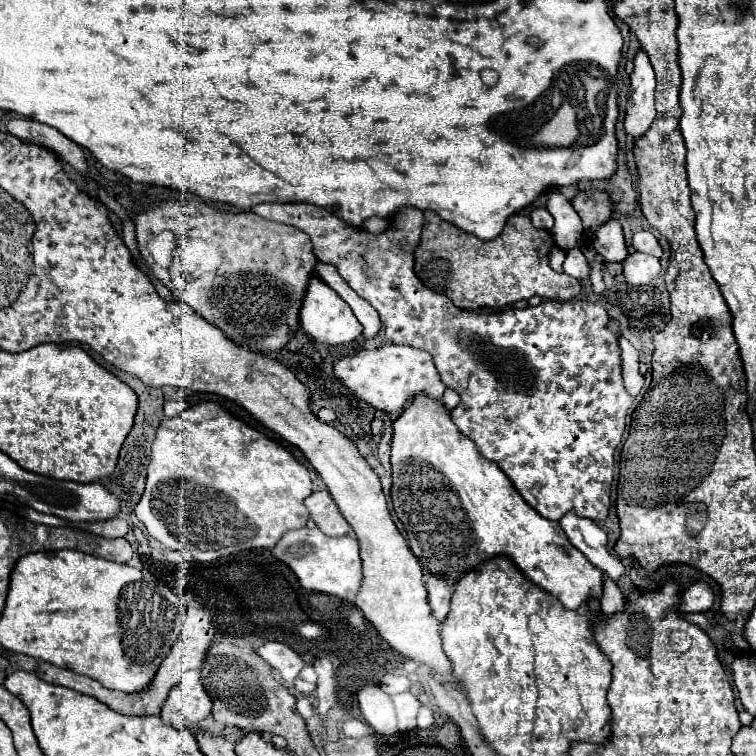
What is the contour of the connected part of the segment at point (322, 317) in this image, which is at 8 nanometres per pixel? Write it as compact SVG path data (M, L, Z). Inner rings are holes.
M317 276L309 278L309 286L305 290L305 298L303 298L301 314L299 314L299 324L313 340L323 342L323 344L331 344L331 346L353 342L363 332L361 324L353 316L351 308L341 300L341 296L337 296L337 292L333 292L333 288L329 288Z

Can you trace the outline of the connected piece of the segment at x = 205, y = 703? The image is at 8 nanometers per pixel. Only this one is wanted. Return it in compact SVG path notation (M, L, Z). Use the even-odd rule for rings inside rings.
M197 670L187 672L179 684L169 690L167 700L161 708L161 718L165 724L197 724L211 714L213 702L209 700L203 684L201 674Z

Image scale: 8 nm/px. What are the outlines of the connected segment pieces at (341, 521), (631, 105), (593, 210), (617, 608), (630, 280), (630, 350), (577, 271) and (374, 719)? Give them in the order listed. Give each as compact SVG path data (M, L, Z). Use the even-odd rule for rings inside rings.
M327 490L321 492L313 492L307 500L305 506L311 512L311 520L307 522L308 528L316 527L325 532L327 536L345 536L351 534L351 526L349 522L343 518L343 514L339 512L337 504L333 502L331 494Z
M637 52L635 70L631 74L629 84L629 96L627 96L627 112L625 112L625 132L631 138L641 138L649 126L653 124L657 112L655 112L655 72L649 64L649 58L645 52Z
M579 192L571 204L577 210L577 214L581 216L583 224L585 224L585 240L591 242L595 230L611 218L611 204L607 200L609 196L605 192Z
M605 576L605 598L601 600L601 612L607 614L607 616L611 616L611 614L623 612L625 606L627 606L627 602L625 602L619 586L613 584L613 580L609 580Z
M641 252L629 254L623 262L623 276L625 276L625 282L631 286L649 284L653 278L659 276L659 272L661 272L659 258L645 256Z
M621 338L621 350L623 350L623 380L625 388L631 396L637 396L639 390L643 388L643 376L639 372L639 352L625 340Z
M573 248L573 250L567 252L567 258L563 262L563 270L565 270L565 274L569 274L573 278L583 280L583 278L589 278L591 268L589 268L583 252L579 248Z
M363 686L357 694L361 714L377 734L397 732L397 714L391 698L379 686Z

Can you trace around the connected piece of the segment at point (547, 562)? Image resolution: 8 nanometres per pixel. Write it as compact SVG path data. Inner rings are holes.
M415 396L411 406L393 424L393 444L391 444L391 466L393 466L393 488L391 500L397 518L401 520L405 534L409 536L409 548L429 576L441 576L455 584L469 570L475 570L481 562L495 556L505 556L539 588L555 596L567 610L583 608L591 598L601 600L603 596L603 572L593 568L561 532L559 522L551 522L539 516L519 492L513 488L509 478L489 464L483 456L477 456L475 444L463 436L457 426L449 420L449 410L439 400L429 396Z

